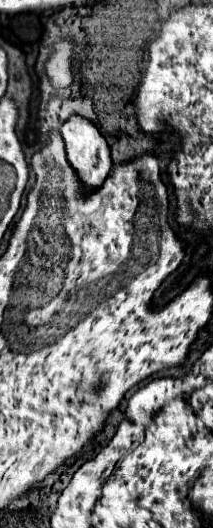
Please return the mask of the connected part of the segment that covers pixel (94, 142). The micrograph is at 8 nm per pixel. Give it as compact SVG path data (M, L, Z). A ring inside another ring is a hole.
M72 115L62 125L60 133L68 149L68 161L78 169L82 181L94 187L102 185L112 169L112 159L110 145L96 125L82 115Z

